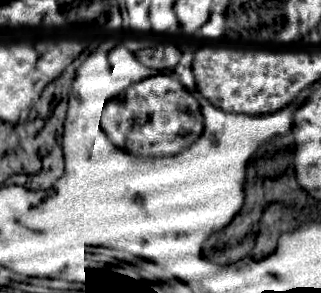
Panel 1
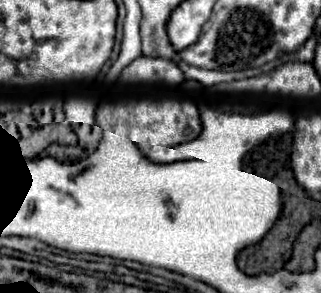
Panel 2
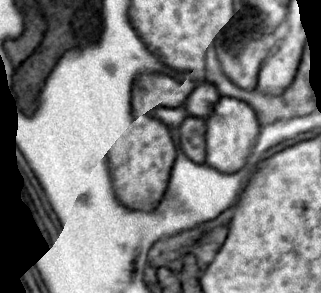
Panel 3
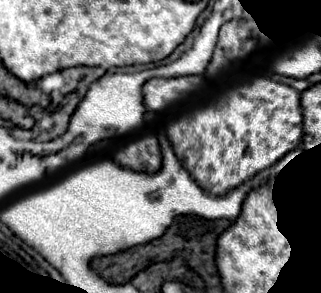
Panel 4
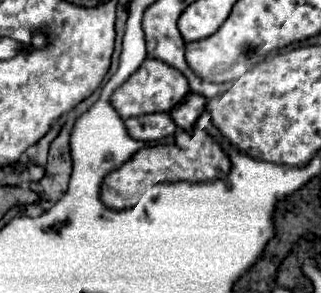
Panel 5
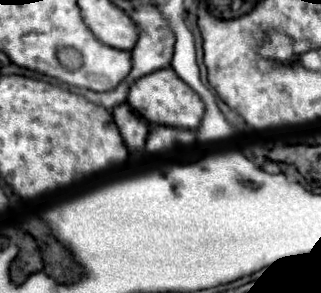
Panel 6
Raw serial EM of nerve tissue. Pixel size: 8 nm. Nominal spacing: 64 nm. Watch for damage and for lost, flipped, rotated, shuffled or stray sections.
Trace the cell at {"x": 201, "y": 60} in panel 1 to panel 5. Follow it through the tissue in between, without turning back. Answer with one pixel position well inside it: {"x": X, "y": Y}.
{"x": 282, "y": 111}

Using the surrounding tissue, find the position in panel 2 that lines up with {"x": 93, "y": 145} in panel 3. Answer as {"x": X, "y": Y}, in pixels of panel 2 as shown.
{"x": 190, "y": 201}

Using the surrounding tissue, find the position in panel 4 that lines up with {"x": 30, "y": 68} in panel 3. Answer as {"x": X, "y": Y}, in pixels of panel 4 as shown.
{"x": 131, "y": 266}

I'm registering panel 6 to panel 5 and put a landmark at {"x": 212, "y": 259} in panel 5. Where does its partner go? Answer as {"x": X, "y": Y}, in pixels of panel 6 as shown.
{"x": 108, "y": 240}

